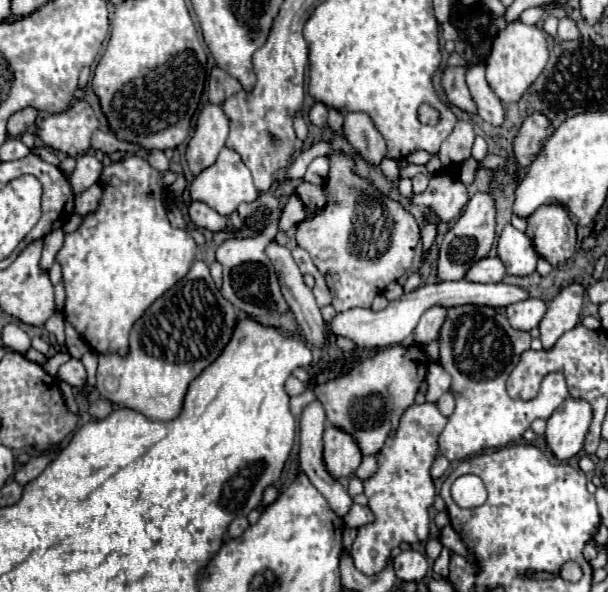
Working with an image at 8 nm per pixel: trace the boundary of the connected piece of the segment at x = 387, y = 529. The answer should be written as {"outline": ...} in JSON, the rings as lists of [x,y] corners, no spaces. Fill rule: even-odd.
{"outline":[[[422,403],[408,407],[396,433],[386,439],[378,453],[378,471],[374,477],[364,481],[364,495],[368,497],[368,507],[374,511],[376,521],[358,529],[358,537],[352,545],[352,557],[358,571],[364,575],[380,573],[390,551],[400,543],[420,543],[428,539],[428,507],[434,503],[434,481],[430,477],[430,467],[438,449],[438,435],[446,425],[446,417],[440,415],[434,403]]]}

